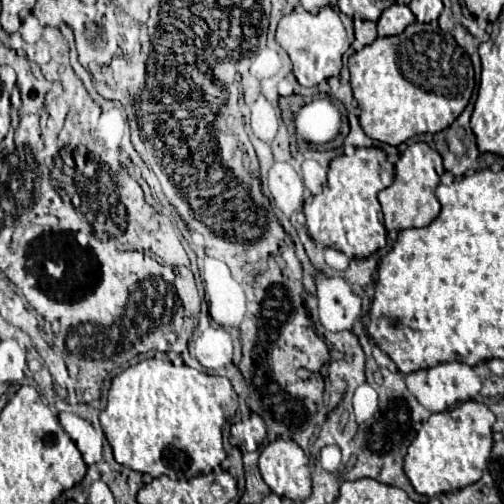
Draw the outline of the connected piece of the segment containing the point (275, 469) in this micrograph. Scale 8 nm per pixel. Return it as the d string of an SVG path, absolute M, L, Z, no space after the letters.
M276 439L262 447L258 459L260 475L280 497L302 501L312 493L310 461L292 439Z

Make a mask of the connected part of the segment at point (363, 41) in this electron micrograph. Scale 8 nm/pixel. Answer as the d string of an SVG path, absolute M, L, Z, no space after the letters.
M368 20L354 21L354 49L360 51L366 45L370 45L378 35L376 35L376 23Z

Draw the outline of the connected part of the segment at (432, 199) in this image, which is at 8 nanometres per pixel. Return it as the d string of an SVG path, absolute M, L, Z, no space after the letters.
M425 142L412 143L398 159L396 163L396 177L394 183L378 193L378 201L382 205L384 223L388 231L402 231L410 227L426 227L434 221L434 217L440 213L440 203L434 195L440 175L435 167L443 167L443 161L439 153Z

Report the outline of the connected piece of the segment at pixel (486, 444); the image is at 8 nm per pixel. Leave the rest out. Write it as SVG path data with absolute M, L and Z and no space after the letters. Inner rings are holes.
M464 401L450 411L434 413L418 431L404 459L404 473L416 493L434 497L476 483L490 457L494 413L480 401Z

